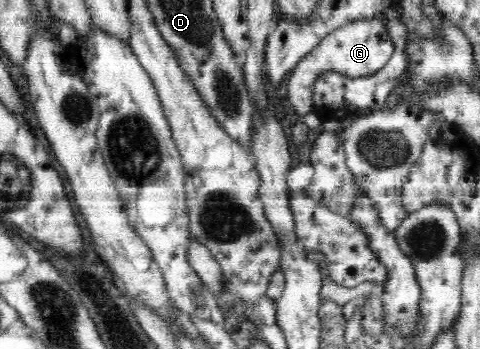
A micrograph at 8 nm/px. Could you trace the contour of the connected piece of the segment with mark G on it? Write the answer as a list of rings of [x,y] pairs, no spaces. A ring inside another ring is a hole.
[[[375,16],[372,20],[348,22],[328,34],[316,48],[299,59],[296,69],[291,72],[288,82],[288,97],[294,111],[300,115],[313,110],[314,82],[326,72],[338,72],[349,78],[372,76],[382,70],[394,52],[394,43],[385,27],[385,16]]]

